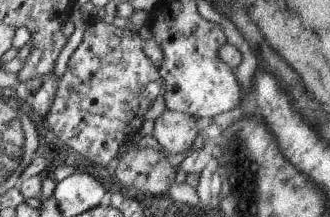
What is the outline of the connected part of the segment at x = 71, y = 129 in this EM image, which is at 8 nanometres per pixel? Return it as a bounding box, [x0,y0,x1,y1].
[45,19,163,164]

